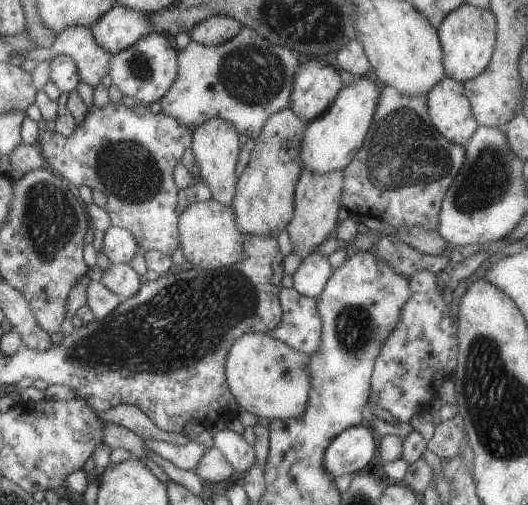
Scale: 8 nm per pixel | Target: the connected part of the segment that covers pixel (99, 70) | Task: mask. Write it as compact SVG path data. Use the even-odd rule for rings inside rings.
M75 25L57 34L50 48L37 47L20 54L38 64L56 55L70 56L76 62L81 82L94 89L102 83L103 77L109 74L110 58L113 56L94 40L90 27Z

